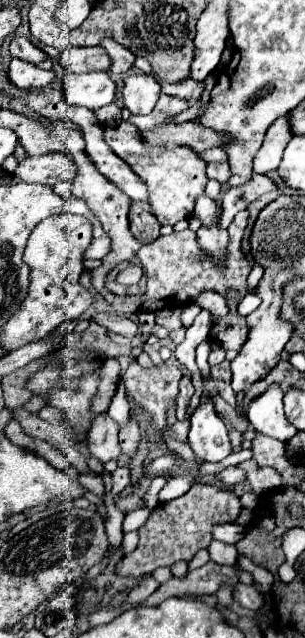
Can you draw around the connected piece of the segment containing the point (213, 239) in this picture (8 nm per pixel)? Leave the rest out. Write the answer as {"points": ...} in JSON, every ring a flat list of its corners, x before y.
{"points":[[220,212,216,214,216,222,214,222,214,224,210,224,210,226,200,226,196,234,198,234,200,246,208,252,208,256,212,256,214,260,224,258,228,234,226,234,226,230,220,228]]}

